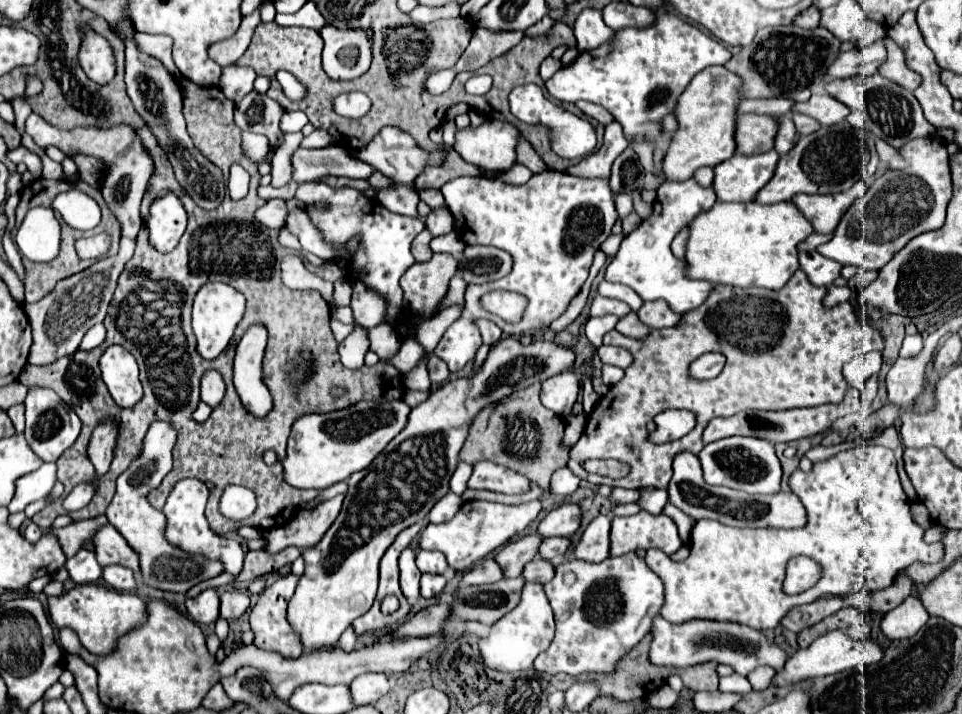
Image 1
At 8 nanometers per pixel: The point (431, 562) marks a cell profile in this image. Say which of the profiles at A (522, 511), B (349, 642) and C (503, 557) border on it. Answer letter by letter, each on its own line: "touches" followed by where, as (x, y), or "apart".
A: touches (437, 550)
B: apart
C: apart

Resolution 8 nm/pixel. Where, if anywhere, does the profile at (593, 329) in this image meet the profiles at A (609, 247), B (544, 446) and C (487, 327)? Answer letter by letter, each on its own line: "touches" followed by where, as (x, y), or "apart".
A: apart
B: apart
C: apart

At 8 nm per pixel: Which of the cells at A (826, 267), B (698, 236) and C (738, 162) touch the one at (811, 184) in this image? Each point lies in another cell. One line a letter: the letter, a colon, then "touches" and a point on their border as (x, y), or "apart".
A: apart
B: touches (772, 203)
C: touches (770, 178)

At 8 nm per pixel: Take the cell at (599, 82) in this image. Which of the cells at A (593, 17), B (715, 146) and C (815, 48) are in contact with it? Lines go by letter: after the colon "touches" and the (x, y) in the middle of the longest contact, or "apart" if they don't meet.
A: touches (600, 45)
B: touches (693, 78)
C: touches (728, 59)

